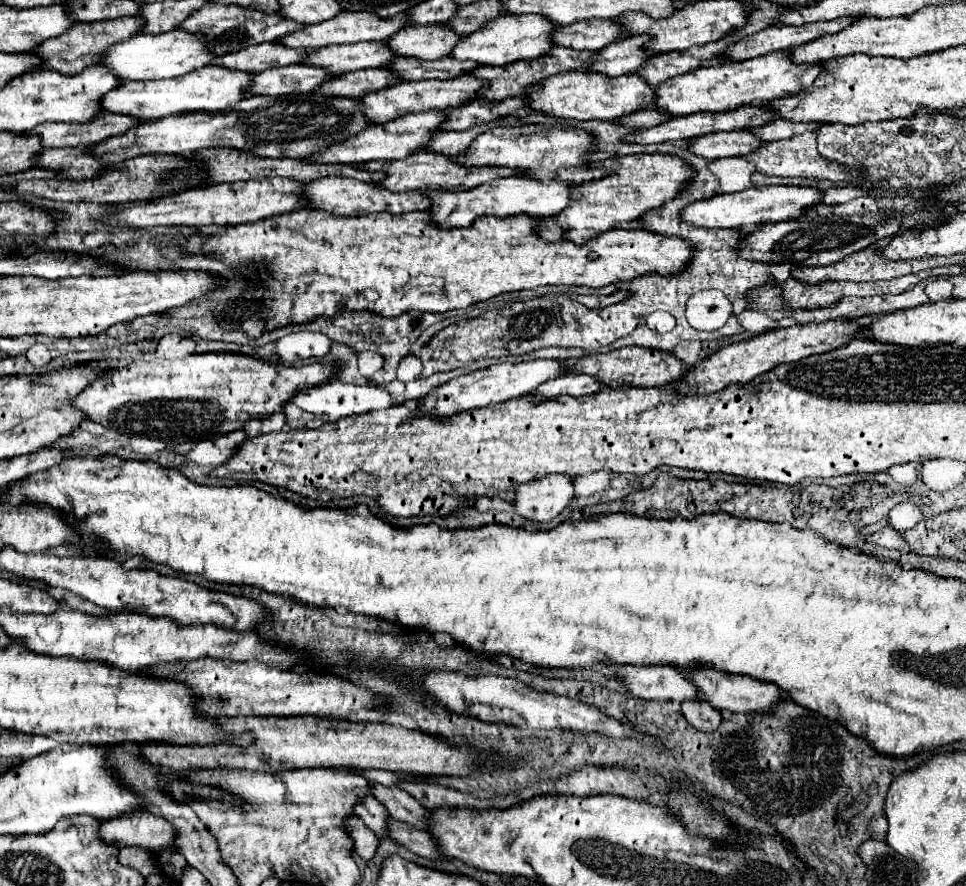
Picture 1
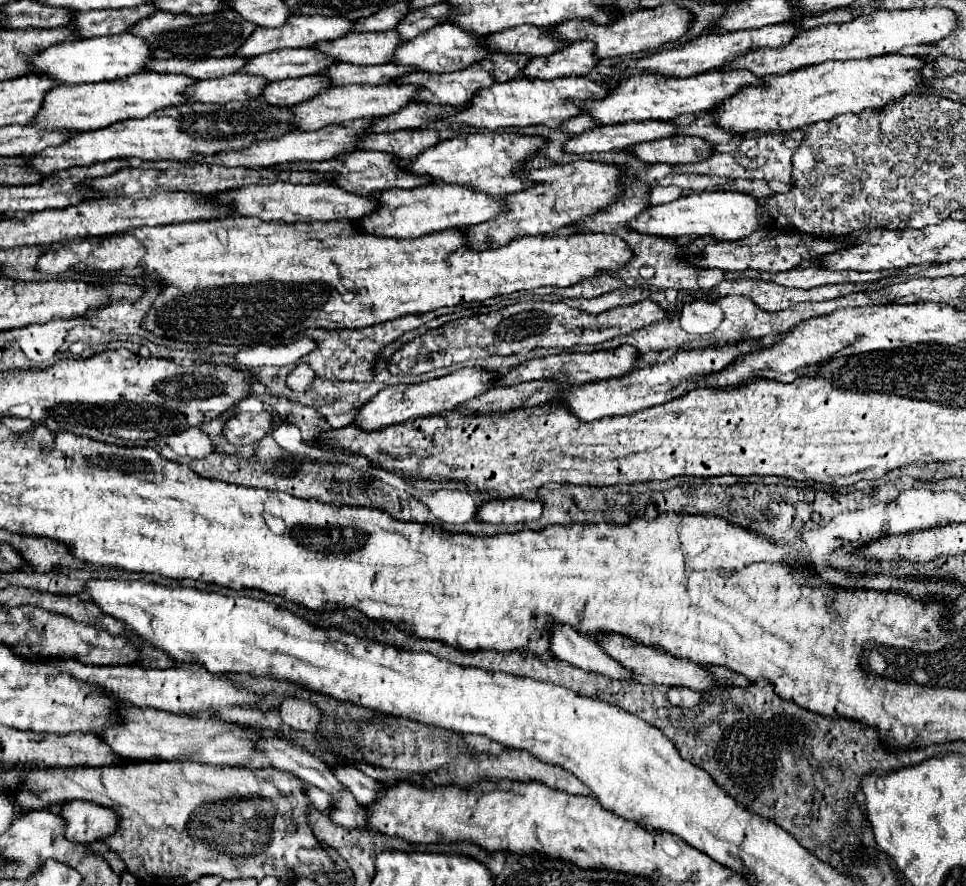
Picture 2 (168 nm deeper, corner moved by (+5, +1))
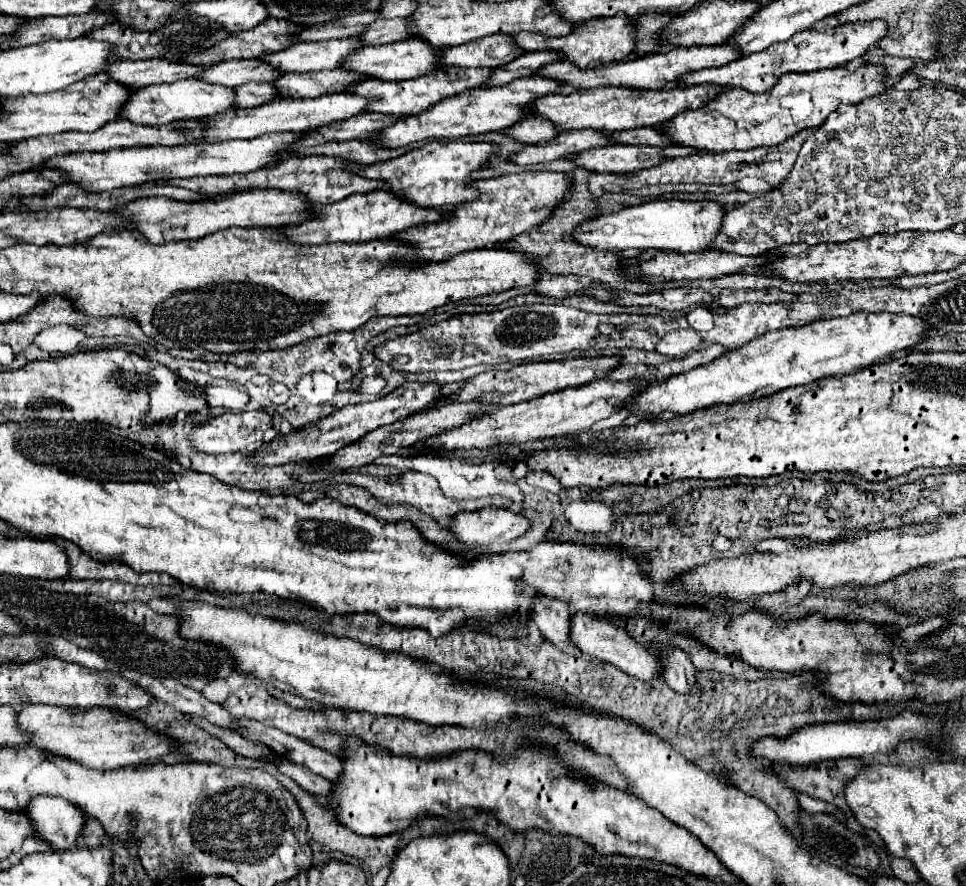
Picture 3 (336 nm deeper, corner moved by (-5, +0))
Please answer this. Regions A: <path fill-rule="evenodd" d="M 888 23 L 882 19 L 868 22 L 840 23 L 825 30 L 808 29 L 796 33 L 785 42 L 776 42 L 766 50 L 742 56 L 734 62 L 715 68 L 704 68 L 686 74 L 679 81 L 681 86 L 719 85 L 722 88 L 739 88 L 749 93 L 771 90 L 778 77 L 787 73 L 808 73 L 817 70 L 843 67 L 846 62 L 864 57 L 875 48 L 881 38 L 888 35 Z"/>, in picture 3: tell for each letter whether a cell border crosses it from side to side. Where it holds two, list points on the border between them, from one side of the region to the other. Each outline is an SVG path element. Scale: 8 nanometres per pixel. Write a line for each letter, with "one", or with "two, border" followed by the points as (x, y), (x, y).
A: one

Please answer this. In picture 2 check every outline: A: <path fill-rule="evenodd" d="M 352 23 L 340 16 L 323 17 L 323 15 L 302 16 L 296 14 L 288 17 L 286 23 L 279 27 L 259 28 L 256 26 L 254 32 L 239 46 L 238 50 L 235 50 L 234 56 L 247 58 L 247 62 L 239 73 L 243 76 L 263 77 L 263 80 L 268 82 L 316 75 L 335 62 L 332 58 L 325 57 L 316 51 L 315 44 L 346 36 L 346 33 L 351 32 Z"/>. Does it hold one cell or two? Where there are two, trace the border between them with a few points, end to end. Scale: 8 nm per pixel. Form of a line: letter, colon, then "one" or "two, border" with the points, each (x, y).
A: two, border (313, 47), (282, 48), (262, 52), (247, 58)

